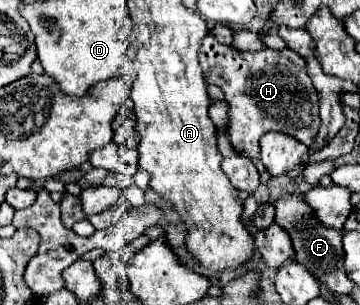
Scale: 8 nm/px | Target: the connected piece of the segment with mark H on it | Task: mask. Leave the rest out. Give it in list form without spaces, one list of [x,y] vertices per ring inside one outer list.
[[[209,32],[203,38],[199,58],[207,82],[223,90],[225,102],[231,108],[227,132],[235,152],[243,154],[245,158],[259,158],[259,138],[271,130],[289,134],[309,148],[315,144],[321,124],[319,92],[307,74],[307,60],[301,54],[291,48],[239,52],[233,46],[219,44]]]

